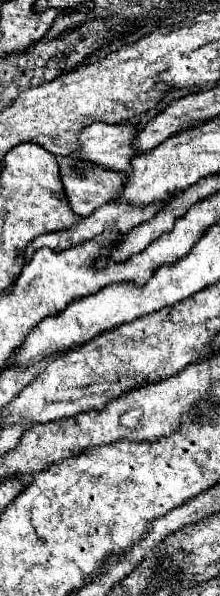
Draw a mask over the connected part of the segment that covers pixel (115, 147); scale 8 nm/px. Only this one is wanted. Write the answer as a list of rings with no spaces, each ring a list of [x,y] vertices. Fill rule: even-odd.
[[[91,123],[79,135],[79,155],[93,163],[99,163],[115,171],[131,171],[133,139],[139,129],[131,123],[109,125],[109,123]]]

